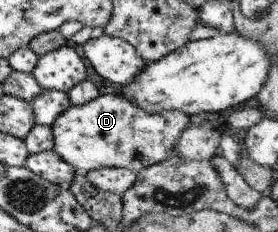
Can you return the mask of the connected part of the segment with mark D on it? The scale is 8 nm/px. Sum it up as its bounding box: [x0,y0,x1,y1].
[50,94,189,175]

